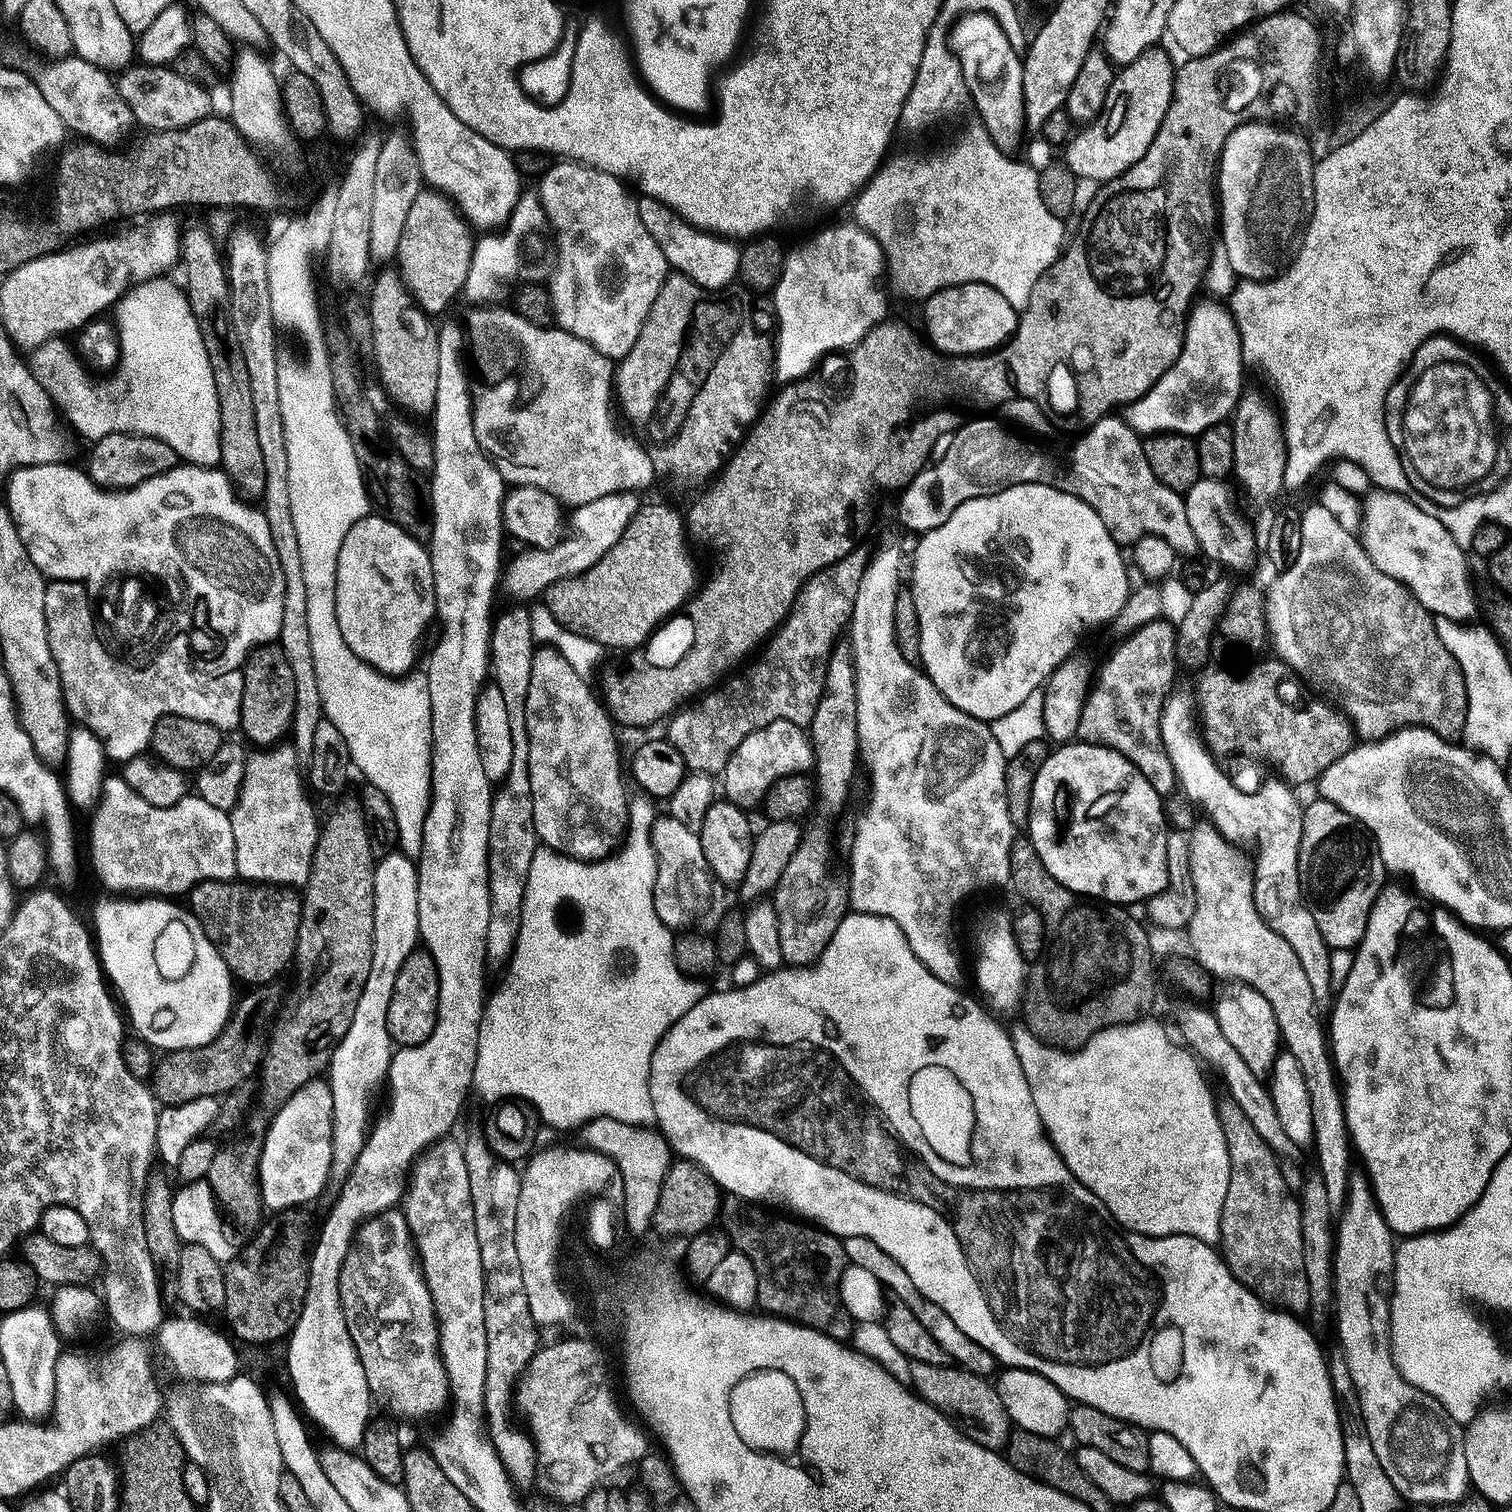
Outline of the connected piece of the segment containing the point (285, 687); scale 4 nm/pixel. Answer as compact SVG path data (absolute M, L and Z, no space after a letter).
M265 646L257 648L251 656L248 657L243 665L244 673L244 697L242 698L238 721L244 727L244 732L248 735L247 743L249 745L257 744L255 747L260 750L267 750L283 741L285 737L293 731L295 722L295 678L294 670L286 658L286 654L280 646Z

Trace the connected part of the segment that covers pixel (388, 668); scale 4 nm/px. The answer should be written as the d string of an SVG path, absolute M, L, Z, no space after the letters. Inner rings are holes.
M371 514L358 522L346 535L338 558L337 616L346 644L362 662L384 676L407 676L417 667L416 651L424 631L437 619L436 583L429 549L384 516Z

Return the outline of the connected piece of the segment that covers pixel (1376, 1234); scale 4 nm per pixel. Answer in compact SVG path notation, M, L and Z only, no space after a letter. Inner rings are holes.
M1353 1175L1349 1182L1349 1216L1338 1224L1338 1239L1335 1241L1335 1299L1334 1326L1340 1331L1339 1351L1344 1352L1350 1368L1358 1398L1361 1400L1364 1426L1370 1442L1378 1454L1378 1461L1386 1470L1386 1475L1394 1484L1401 1501L1412 1504L1425 1504L1431 1510L1446 1507L1448 1504L1462 1504L1470 1496L1472 1479L1466 1466L1465 1425L1459 1424L1430 1394L1418 1390L1398 1370L1394 1362L1394 1350L1389 1333L1392 1331L1392 1305L1386 1289L1396 1271L1397 1241L1394 1233L1376 1202L1376 1193L1372 1191L1372 1182L1367 1175Z

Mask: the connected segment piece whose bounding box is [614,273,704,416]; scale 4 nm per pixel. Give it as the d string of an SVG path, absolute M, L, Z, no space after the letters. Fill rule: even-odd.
M671 273L667 277L633 349L617 365L614 374L614 394L619 409L621 406L628 414L645 414L645 416L651 416L656 412L660 399L668 388L670 378L668 354L677 355L684 347L690 334L687 326L691 323L694 310L703 299L703 289L684 275ZM673 325L682 325L685 329L670 328Z

